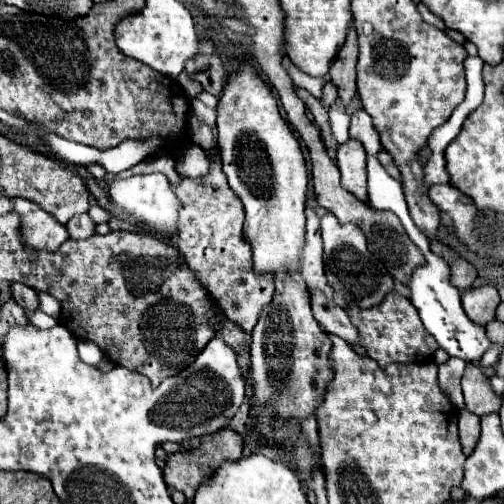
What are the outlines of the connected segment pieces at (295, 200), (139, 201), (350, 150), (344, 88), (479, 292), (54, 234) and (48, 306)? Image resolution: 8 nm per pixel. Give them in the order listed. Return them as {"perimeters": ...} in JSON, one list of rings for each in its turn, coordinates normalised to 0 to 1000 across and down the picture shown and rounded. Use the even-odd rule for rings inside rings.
{"perimeters":[[[[484,125],[472,141],[456,145],[433,200],[429,256],[440,335],[488,415],[484,470],[504,498],[504,538],[516,546],[540,542],[544,550],[583,542],[603,490],[607,319],[591,276],[552,220],[536,173],[500,129]]],[[[302,343],[302,347],[266,347],[254,355],[230,355],[218,367],[214,383],[234,415],[270,431],[282,446],[298,450],[302,458],[313,458],[325,470],[349,466],[349,419],[357,399],[349,399],[349,387],[341,383],[329,347]]],[[[690,276],[667,300],[667,323],[679,343],[679,371],[726,399],[726,300],[710,276]]],[[[694,50],[683,93],[675,97],[663,129],[655,133],[655,157],[671,173],[671,196],[687,212],[706,188],[706,121],[710,121],[710,77],[706,58]]],[[[956,565],[944,573],[917,577],[917,609],[937,629],[937,637],[952,637],[952,645],[964,645],[980,633],[984,609],[992,605],[992,585],[980,565]]],[[[28,395],[28,419],[44,431],[44,470],[56,490],[111,498],[135,474],[131,450],[67,399]]],[[[75,581],[75,585],[79,585],[79,617],[87,617],[91,625],[115,633],[115,625],[119,625],[119,601],[103,585],[95,585],[95,581]]]]}

